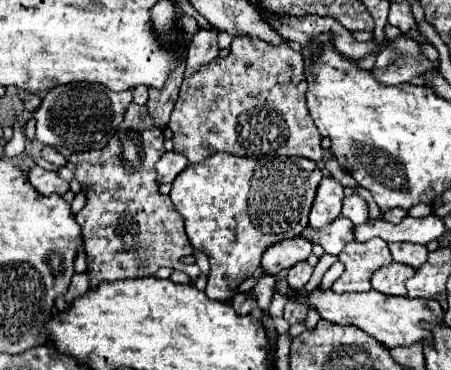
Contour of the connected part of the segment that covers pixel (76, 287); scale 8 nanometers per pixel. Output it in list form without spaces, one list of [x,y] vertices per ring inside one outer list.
[[[75,273],[75,279],[71,283],[71,291],[67,291],[67,295],[85,295],[87,291],[89,291],[89,275],[87,273],[81,273],[81,275]]]

